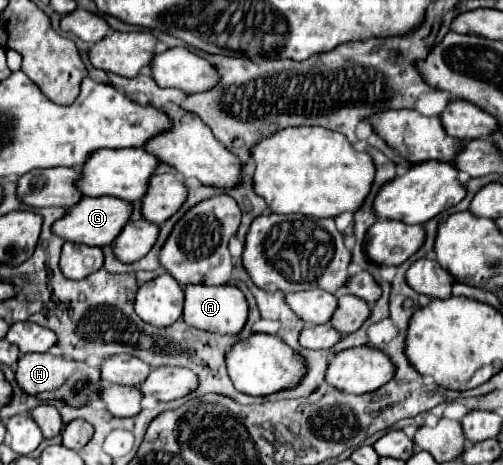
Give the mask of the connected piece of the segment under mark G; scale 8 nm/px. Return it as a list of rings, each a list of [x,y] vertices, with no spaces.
[[[82,197],[80,203],[76,203],[74,207],[70,207],[64,217],[60,217],[54,225],[52,225],[52,233],[58,235],[64,241],[72,241],[72,243],[84,243],[84,245],[112,245],[114,237],[122,231],[122,227],[126,225],[128,217],[130,217],[132,205],[122,201],[122,199],[114,199],[114,197]]]

